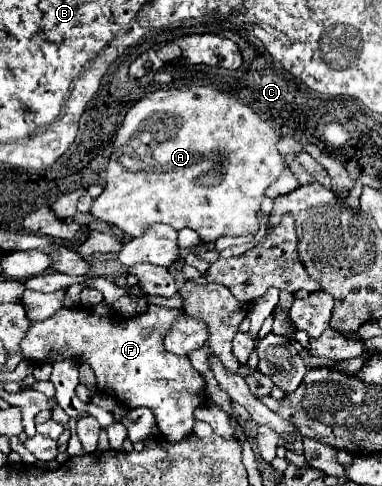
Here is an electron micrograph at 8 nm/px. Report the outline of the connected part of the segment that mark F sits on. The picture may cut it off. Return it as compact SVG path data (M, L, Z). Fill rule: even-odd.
M156 304L150 306L148 314L138 314L128 320L118 316L100 318L90 310L62 308L44 322L32 322L22 342L22 354L36 364L86 358L96 374L100 392L114 396L118 404L128 408L150 408L156 416L160 434L172 442L180 442L180 438L192 434L196 422L192 414L194 408L204 404L204 380L200 372L194 370L188 356L176 356L164 350L162 338L176 318L176 308Z

